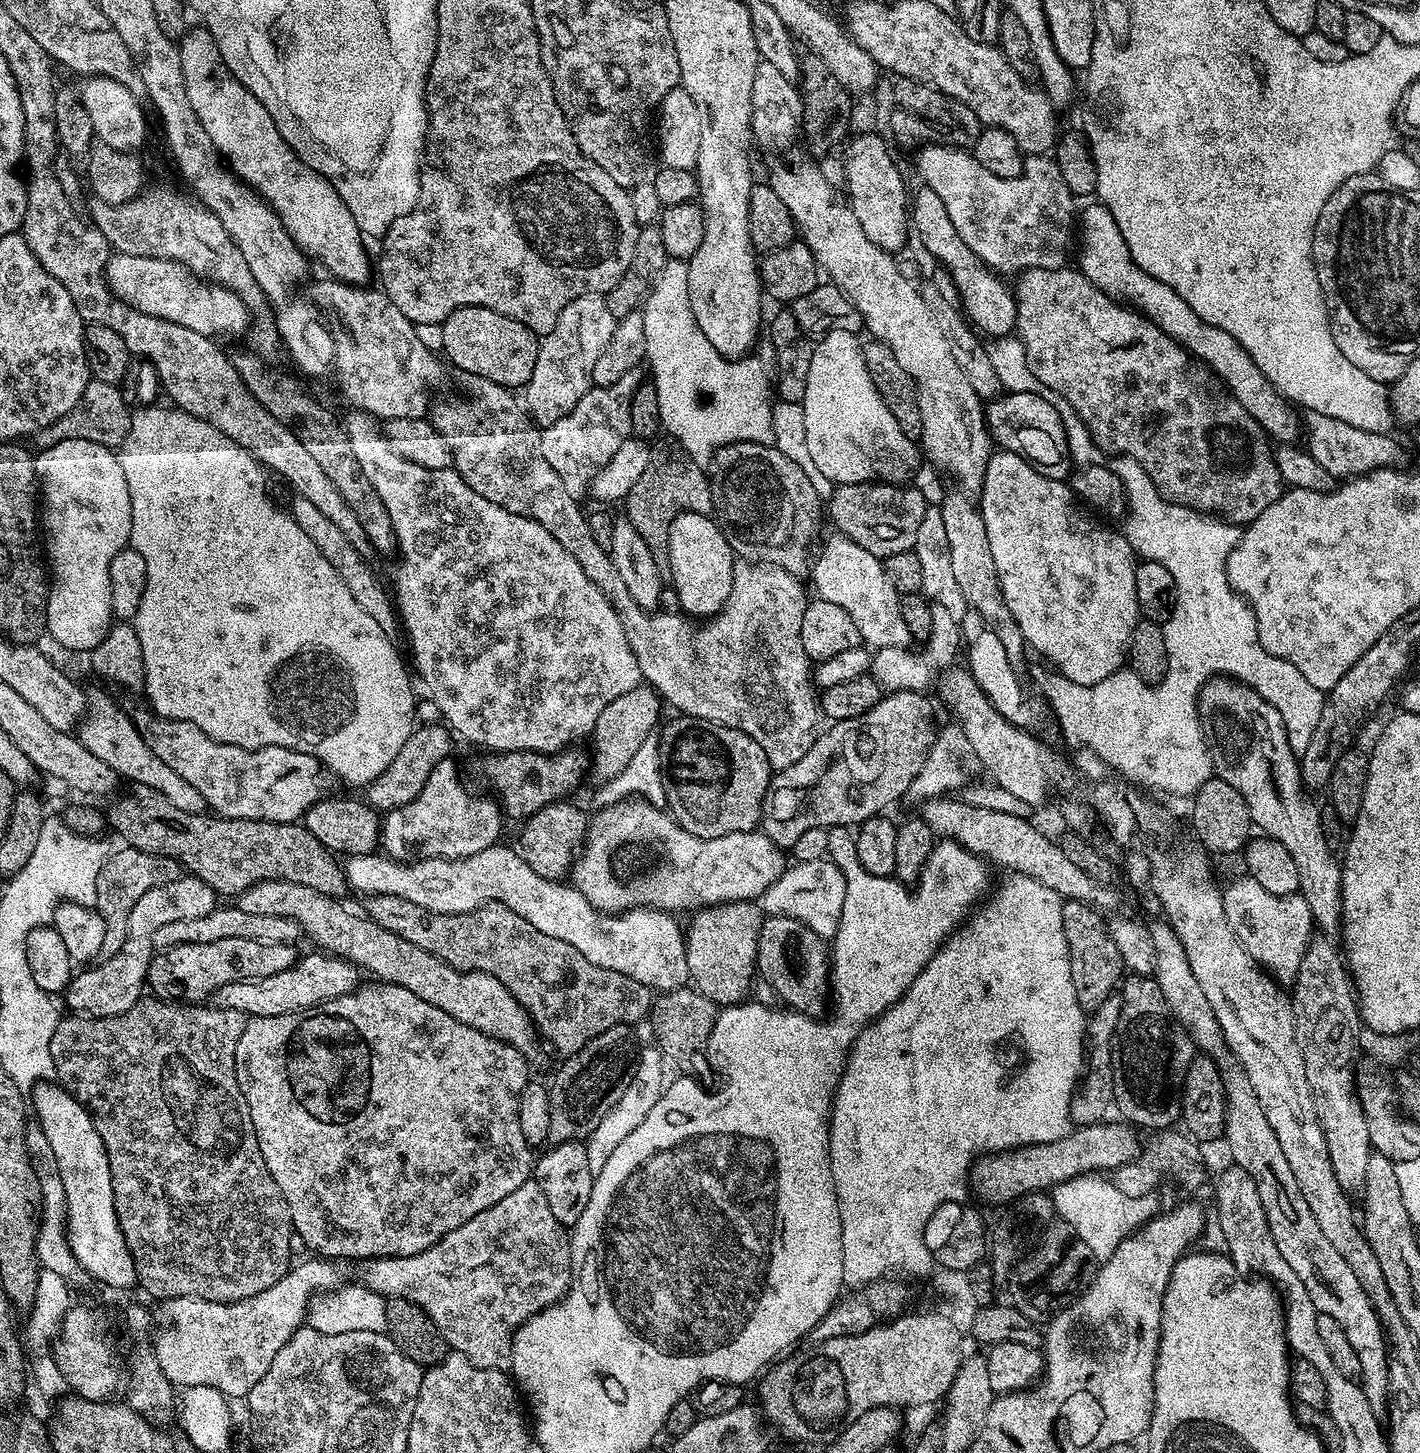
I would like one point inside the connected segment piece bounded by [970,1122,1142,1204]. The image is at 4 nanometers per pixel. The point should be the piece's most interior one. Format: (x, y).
(1098, 1148)

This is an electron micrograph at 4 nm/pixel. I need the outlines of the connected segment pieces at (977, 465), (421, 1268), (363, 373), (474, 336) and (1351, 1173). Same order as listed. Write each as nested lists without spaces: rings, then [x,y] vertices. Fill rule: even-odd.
[[[792,150],[787,153],[785,164],[776,164],[766,176],[774,194],[782,198],[782,202],[790,210],[793,222],[796,223],[799,239],[816,255],[816,263],[829,281],[842,290],[842,294],[858,310],[864,320],[864,328],[872,331],[877,340],[883,340],[886,346],[898,358],[902,370],[910,374],[916,387],[918,410],[922,410],[922,430],[918,437],[922,452],[928,456],[944,472],[949,472],[956,479],[955,487],[965,494],[979,493],[982,482],[986,478],[988,459],[994,451],[992,436],[988,433],[988,424],[984,420],[985,405],[982,398],[970,386],[966,374],[962,374],[962,366],[954,362],[954,354],[950,354],[950,346],[946,346],[946,338],[926,302],[920,296],[920,288],[912,285],[900,273],[896,265],[897,257],[893,253],[882,250],[866,238],[866,230],[858,226],[858,218],[854,218],[851,207],[847,203],[836,204],[836,192],[832,184],[820,173],[820,168],[811,155],[803,151]]]
[[[529,1178],[525,1184],[518,1186],[518,1190],[514,1190],[514,1194],[506,1194],[506,1198],[502,1198],[502,1202],[494,1202],[494,1206],[482,1210],[482,1214],[474,1214],[474,1218],[470,1218],[470,1222],[462,1222],[462,1226],[458,1226],[458,1230],[450,1230],[450,1234],[446,1234],[446,1238],[442,1238],[434,1246],[430,1246],[413,1256],[368,1258],[363,1261],[363,1264],[364,1277],[362,1277],[362,1283],[364,1287],[374,1290],[377,1296],[385,1298],[397,1296],[417,1304],[432,1319],[436,1329],[444,1335],[444,1341],[447,1342],[451,1351],[462,1353],[463,1356],[476,1363],[479,1368],[508,1370],[512,1366],[512,1339],[516,1331],[531,1316],[541,1312],[543,1308],[549,1308],[552,1304],[559,1304],[567,1294],[568,1288],[572,1284],[572,1242],[569,1229],[560,1224],[558,1218],[554,1218],[549,1204],[546,1202],[546,1194],[542,1194],[542,1190],[536,1185],[535,1179]]]
[[[335,278],[327,279],[318,281],[310,296],[317,305],[329,304],[332,307],[337,322],[344,327],[344,332],[352,343],[349,348],[344,348],[341,352],[339,349],[338,352],[340,392],[344,395],[345,402],[380,422],[425,419],[434,400],[432,391],[444,380],[445,365],[436,361],[437,353],[422,346],[421,340],[415,334],[416,325],[406,318],[406,314],[402,314],[402,310],[398,310],[398,306],[394,306],[394,302],[390,302],[390,298],[379,287],[353,286]]]
[[[457,306],[444,319],[442,335],[445,343],[442,352],[444,356],[448,355],[447,363],[461,368],[466,374],[465,377],[489,380],[509,390],[520,390],[528,383],[530,374],[534,374],[534,362],[538,362],[540,340],[535,332],[531,332],[529,328],[522,326],[522,322],[518,322],[514,318],[506,318],[489,308]]]
[[[1323,934],[1313,935],[1302,958],[1302,966],[1298,966],[1298,974],[1291,985],[1290,999],[1296,1041],[1302,1050],[1302,1062],[1306,1066],[1306,1082],[1310,1082],[1314,1106],[1326,1138],[1326,1150],[1334,1166],[1334,1178],[1338,1178],[1338,1186],[1342,1186],[1344,1192],[1355,1194],[1363,1189],[1366,1182],[1366,1162],[1370,1162],[1374,1149],[1366,1130],[1366,1114],[1362,1114],[1362,1106],[1356,1093],[1356,1027],[1359,1029],[1362,1024],[1360,1010],[1345,959],[1341,951],[1338,948],[1336,950],[1332,944],[1335,943]]]

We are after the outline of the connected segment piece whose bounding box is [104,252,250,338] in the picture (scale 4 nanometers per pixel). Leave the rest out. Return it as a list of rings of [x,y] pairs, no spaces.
[[[116,252],[109,255],[108,265],[104,267],[104,277],[112,293],[122,302],[134,306],[134,310],[142,310],[142,314],[150,314],[154,318],[166,318],[166,322],[178,322],[178,326],[198,330],[198,334],[203,336],[220,338],[223,332],[236,332],[240,327],[243,329],[250,320],[250,310],[242,302],[242,298],[238,298],[238,294],[234,294],[229,288],[223,288],[220,284],[200,280],[186,265],[173,260]]]

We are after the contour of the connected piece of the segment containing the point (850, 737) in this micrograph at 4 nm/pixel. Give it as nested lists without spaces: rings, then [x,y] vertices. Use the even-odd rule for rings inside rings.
[[[889,692],[881,695],[880,700],[871,708],[853,720],[838,720],[819,733],[816,740],[794,762],[794,766],[779,769],[769,782],[766,799],[766,823],[762,831],[782,850],[791,850],[794,842],[811,828],[825,826],[859,826],[871,816],[879,816],[896,799],[904,798],[907,788],[922,764],[926,762],[928,751],[938,735],[936,716],[932,713],[932,704],[923,692]]]

